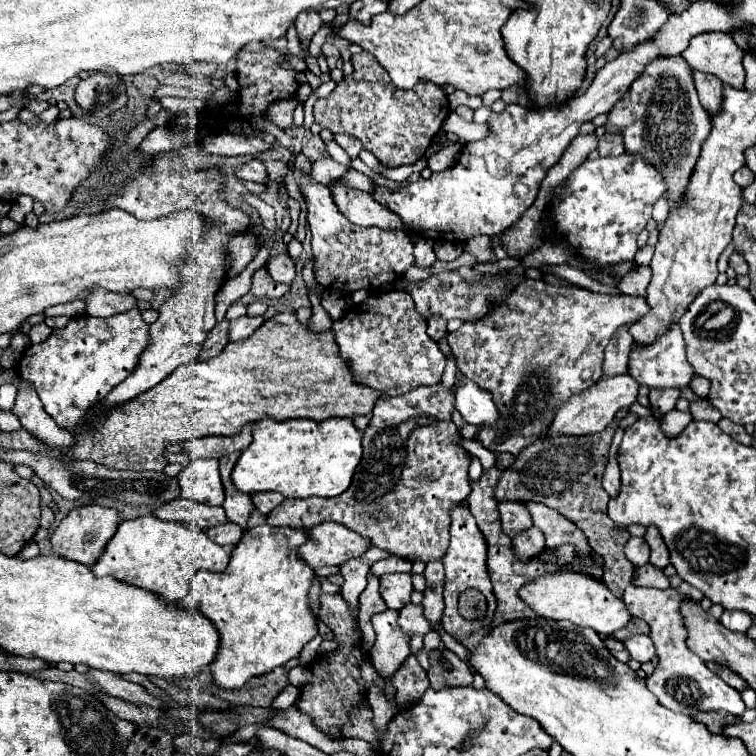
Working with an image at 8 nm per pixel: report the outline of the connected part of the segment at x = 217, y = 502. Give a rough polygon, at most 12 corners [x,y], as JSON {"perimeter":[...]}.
{"perimeter":[[194,459],[178,475],[180,497],[220,507],[216,459]]}

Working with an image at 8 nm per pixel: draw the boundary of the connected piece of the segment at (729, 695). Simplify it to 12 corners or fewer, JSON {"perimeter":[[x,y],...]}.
{"perimeter":[[628,585],[658,667],[646,687],[690,715],[742,715],[740,693],[686,647],[676,589]]}

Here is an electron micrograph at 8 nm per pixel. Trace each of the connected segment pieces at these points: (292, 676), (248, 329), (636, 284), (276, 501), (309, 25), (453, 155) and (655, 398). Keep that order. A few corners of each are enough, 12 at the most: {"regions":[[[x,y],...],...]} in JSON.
{"regions":[[[307,666],[289,671],[290,684],[300,689],[312,682]],[[244,315],[230,321],[230,341],[246,339],[264,317]],[[632,267],[618,283],[626,295],[646,297],[650,267]],[[252,493],[250,499],[262,515],[284,501],[280,493]],[[302,11],[296,19],[300,37],[312,37],[322,27],[316,11]],[[448,145],[428,159],[428,169],[438,173],[452,167],[460,145]],[[650,389],[650,405],[662,413],[674,409],[680,391]]]}

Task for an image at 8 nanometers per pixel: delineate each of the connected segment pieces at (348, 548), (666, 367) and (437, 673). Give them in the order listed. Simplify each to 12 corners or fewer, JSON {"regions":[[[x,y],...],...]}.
{"regions":[[[332,521],[310,527],[298,555],[312,569],[362,555],[368,539]],[[678,323],[650,345],[632,343],[640,385],[682,389],[694,369]],[[444,649],[430,651],[430,687],[472,683],[466,661]]]}

